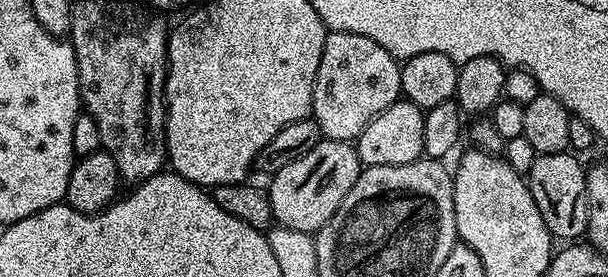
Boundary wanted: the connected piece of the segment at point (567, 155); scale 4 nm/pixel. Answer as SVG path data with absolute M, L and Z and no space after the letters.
M572 152L537 154L526 175L530 196L534 196L534 204L538 204L538 212L542 212L542 220L546 220L546 228L556 240L580 240L588 233L590 204L586 200L586 166L575 157L579 158Z

